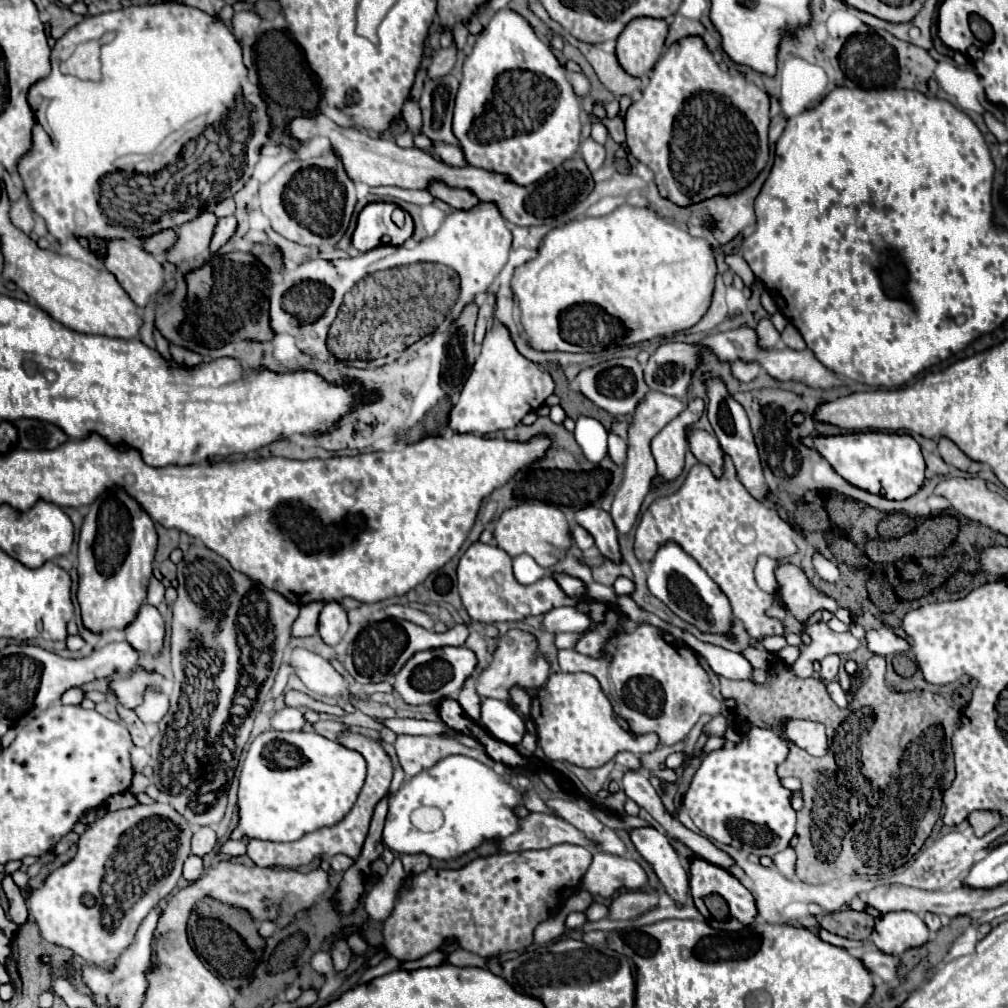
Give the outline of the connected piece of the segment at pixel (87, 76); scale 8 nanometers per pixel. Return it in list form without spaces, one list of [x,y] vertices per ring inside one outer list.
[[[87,41],[77,47],[72,56],[66,61],[66,72],[79,76],[83,81],[99,81],[101,79],[101,45],[105,41]]]

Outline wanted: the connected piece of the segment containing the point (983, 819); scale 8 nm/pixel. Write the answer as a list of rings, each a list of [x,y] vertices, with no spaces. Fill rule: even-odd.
[[[973,811],[967,817],[967,821],[973,827],[973,833],[977,837],[983,837],[985,833],[989,833],[991,829],[995,829],[1001,823],[1001,815],[993,813],[993,811]]]

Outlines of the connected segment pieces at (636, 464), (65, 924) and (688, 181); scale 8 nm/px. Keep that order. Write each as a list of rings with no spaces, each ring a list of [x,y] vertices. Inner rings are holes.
[[[649,391],[641,401],[639,405],[635,407],[633,411],[633,421],[627,429],[627,459],[625,459],[625,475],[623,475],[623,483],[619,487],[619,491],[615,493],[615,499],[613,499],[613,509],[611,509],[611,517],[615,521],[615,527],[619,533],[629,533],[631,527],[635,525],[635,519],[637,519],[637,513],[639,513],[639,507],[645,499],[645,495],[649,493],[649,487],[651,487],[651,479],[655,475],[655,459],[651,455],[651,449],[649,449],[649,443],[651,439],[671,421],[675,419],[681,411],[685,409],[685,403],[681,399],[675,399],[675,397],[667,397],[665,393],[655,393],[655,391]]]
[[[151,803],[151,805],[135,805],[131,809],[109,811],[105,817],[97,819],[87,827],[85,833],[79,835],[77,853],[67,864],[55,869],[39,889],[29,887],[29,877],[25,872],[17,870],[11,876],[21,891],[27,893],[29,911],[35,915],[37,925],[43,933],[43,939],[71,949],[75,955],[83,957],[89,963],[99,965],[105,971],[113,971],[121,953],[133,941],[137,927],[147,917],[147,913],[159,905],[163,895],[169,895],[181,877],[181,869],[185,859],[189,857],[189,843],[193,831],[185,817],[177,813],[169,803]],[[83,897],[95,897],[95,905],[87,907]]]
[[[683,37],[683,41],[677,41],[665,55],[661,55],[653,67],[651,81],[643,91],[643,97],[633,103],[625,115],[627,145],[631,155],[655,173],[655,183],[661,197],[679,207],[707,201],[717,195],[735,195],[751,185],[751,181],[769,161],[767,127],[767,93],[753,83],[745,83],[741,73],[731,77],[727,71],[721,71],[699,37]]]

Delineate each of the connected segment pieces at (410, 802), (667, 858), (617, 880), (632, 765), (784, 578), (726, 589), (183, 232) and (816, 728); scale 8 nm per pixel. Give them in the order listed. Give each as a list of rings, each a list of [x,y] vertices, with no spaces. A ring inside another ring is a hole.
[[[451,755],[451,757],[445,757],[443,761],[439,761],[437,765],[433,765],[431,769],[415,775],[409,783],[405,783],[395,793],[395,797],[389,799],[389,811],[387,811],[387,819],[385,819],[385,827],[383,827],[383,841],[391,851],[401,853],[401,855],[403,853],[411,853],[411,855],[427,853],[429,857],[449,861],[449,859],[455,859],[455,857],[475,849],[481,841],[507,837],[507,835],[515,833],[517,817],[513,815],[513,807],[519,803],[519,799],[521,799],[521,793],[517,793],[509,783],[505,783],[487,765],[483,765],[471,757]],[[421,805],[431,805],[441,811],[431,811],[430,808],[425,807],[417,809]]]
[[[643,827],[631,831],[631,841],[643,859],[653,865],[659,881],[675,905],[685,907],[689,895],[689,873],[681,867],[675,849],[669,845],[669,839],[653,827]]]
[[[595,851],[593,863],[589,865],[583,877],[581,889],[593,895],[611,897],[619,887],[643,889],[645,885],[647,885],[647,875],[637,861]]]
[[[627,751],[617,753],[615,755],[615,763],[625,767],[625,769],[639,769],[641,767],[641,759],[637,755],[633,755],[633,753],[627,753]]]
[[[777,563],[775,567],[775,579],[779,583],[779,597],[787,613],[791,613],[801,625],[807,623],[807,619],[815,611],[831,611],[835,613],[839,609],[837,601],[823,591],[819,591],[803,567],[795,563]]]
[[[725,457],[725,475],[721,479],[713,477],[707,465],[697,463],[679,491],[653,501],[643,513],[635,531],[637,559],[641,563],[653,561],[655,553],[667,543],[681,545],[683,551],[707,571],[707,575],[729,597],[733,615],[745,623],[751,637],[783,633],[781,621],[765,617],[765,611],[771,605],[771,595],[757,587],[753,567],[759,555],[769,555],[773,559],[787,559],[793,555],[797,551],[793,529],[777,515],[777,511],[749,495],[749,491],[739,483],[729,457]]]
[[[203,211],[195,219],[175,227],[177,241],[167,251],[167,261],[177,265],[177,263],[183,263],[183,261],[193,259],[195,255],[203,253],[209,247],[215,223],[217,223],[217,217],[211,211]]]
[[[813,721],[787,723],[783,731],[797,747],[805,749],[809,755],[821,757],[823,753],[827,753],[827,733],[823,723],[813,723]]]

